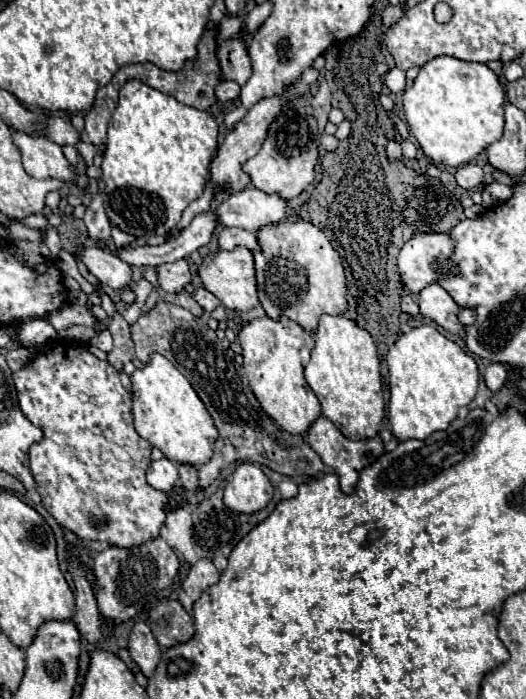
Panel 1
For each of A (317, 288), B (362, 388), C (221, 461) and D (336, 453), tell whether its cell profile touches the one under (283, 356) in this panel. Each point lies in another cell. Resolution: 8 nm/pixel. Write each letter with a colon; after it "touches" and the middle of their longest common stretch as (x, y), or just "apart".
A: touches (292, 320)
B: touches (306, 379)
C: touches (264, 410)
D: touches (311, 424)

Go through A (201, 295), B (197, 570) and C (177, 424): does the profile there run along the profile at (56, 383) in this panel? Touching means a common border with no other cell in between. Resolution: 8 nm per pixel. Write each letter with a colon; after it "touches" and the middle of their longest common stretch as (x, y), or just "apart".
A: apart
B: apart
C: touches (133, 423)

